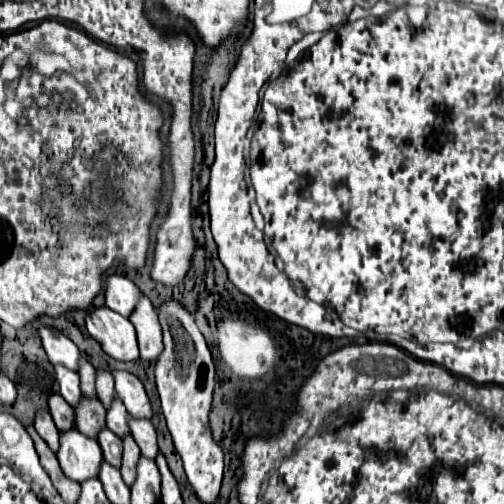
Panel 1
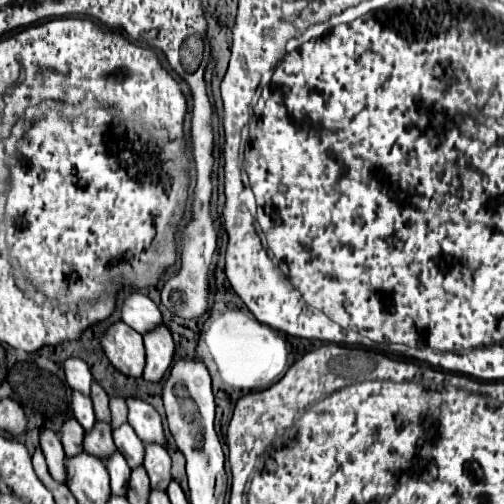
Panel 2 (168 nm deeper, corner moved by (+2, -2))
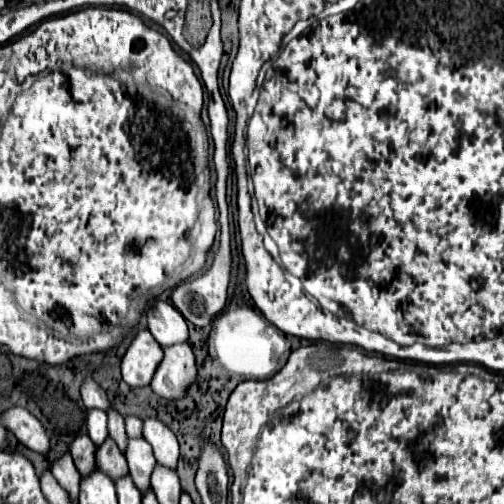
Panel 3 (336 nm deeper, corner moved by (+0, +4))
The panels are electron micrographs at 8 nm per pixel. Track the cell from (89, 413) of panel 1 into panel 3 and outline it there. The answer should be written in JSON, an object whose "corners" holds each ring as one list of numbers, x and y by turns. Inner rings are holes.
{"corners":[[109,436,101,446,97,446,97,452,95,452,95,460,97,460,97,466,109,474,113,480,117,476,121,476,121,472,127,472,127,464,125,464,125,456,123,452,119,450,119,446,115,444,115,440]]}

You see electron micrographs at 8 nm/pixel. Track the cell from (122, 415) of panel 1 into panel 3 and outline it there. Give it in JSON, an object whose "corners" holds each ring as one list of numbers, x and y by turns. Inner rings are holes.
{"corners":[[129,438,125,458,129,464,129,474,133,476,133,482,143,492,149,488,149,472,153,472,153,464,157,464,153,456,153,448,145,438]]}

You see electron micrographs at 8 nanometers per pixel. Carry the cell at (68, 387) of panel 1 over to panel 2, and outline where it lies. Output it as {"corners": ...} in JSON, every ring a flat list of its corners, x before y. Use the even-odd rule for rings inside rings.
{"corners":[[73,392,71,408,73,408,73,414,75,414,77,422,79,422,85,430,91,430,91,426,95,426,95,412,93,412,93,402,91,402,91,398,87,398,87,396,79,394,79,392]]}

